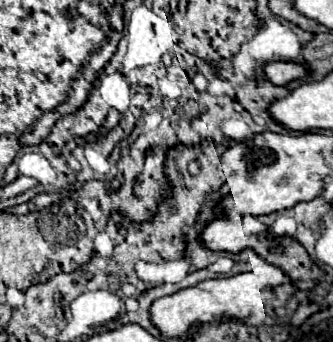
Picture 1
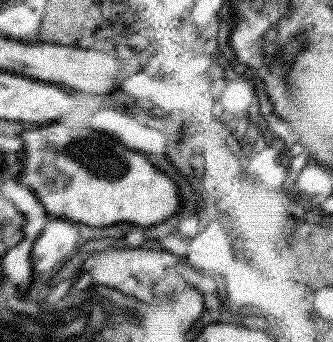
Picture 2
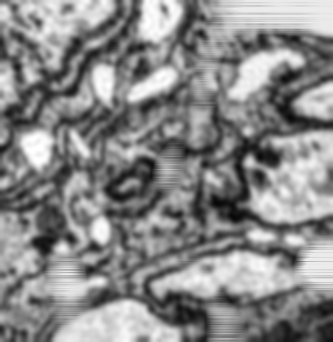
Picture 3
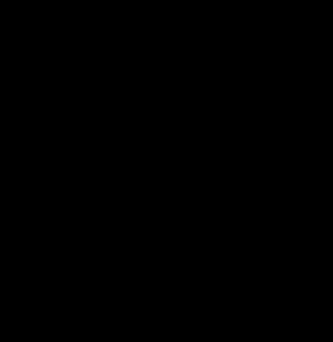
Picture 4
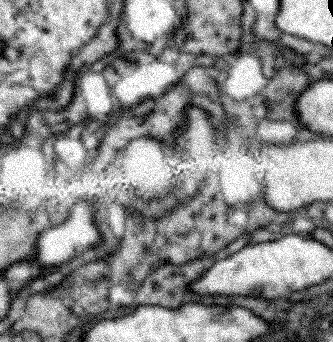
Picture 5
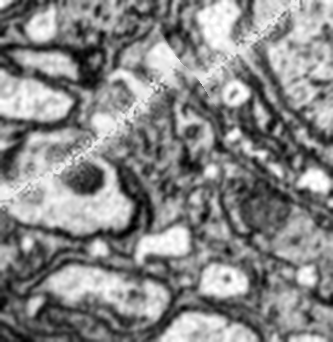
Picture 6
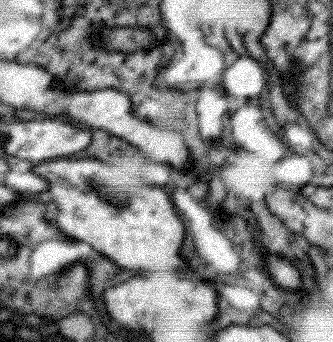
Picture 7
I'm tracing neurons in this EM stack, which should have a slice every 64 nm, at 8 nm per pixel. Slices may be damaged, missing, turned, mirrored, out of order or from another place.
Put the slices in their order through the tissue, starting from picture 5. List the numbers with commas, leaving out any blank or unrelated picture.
5, 3, 1, 6, 2, 7

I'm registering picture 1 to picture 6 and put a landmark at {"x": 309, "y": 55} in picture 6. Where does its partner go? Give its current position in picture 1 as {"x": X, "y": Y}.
{"x": 35, "y": 49}

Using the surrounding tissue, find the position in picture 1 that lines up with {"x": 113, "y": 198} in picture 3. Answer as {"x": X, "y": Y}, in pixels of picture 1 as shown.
{"x": 124, "y": 217}

